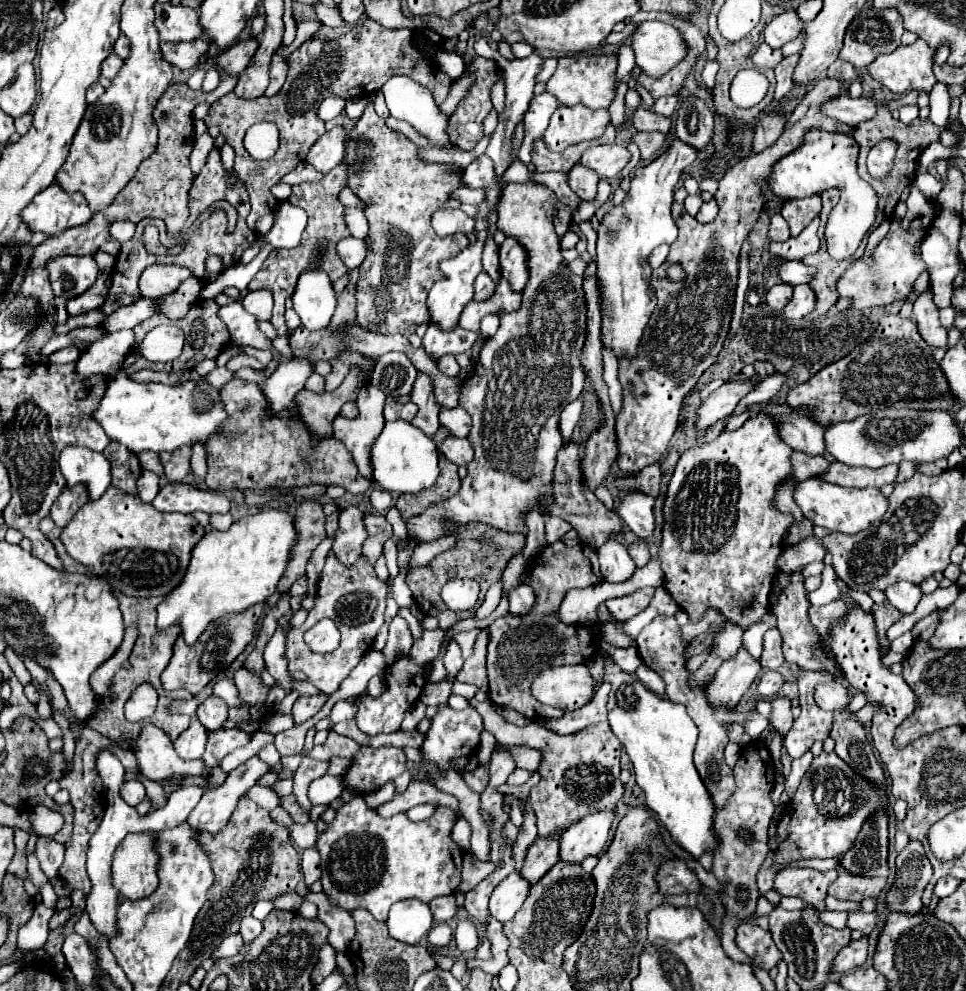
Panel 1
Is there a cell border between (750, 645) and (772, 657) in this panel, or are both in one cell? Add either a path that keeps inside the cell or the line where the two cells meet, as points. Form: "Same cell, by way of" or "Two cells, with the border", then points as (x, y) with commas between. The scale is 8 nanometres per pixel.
Two cells, with the border (758, 658), (761, 657), (763, 653), (763, 638), (766, 634), (766, 631), (769, 631), (771, 628), (776, 627)

